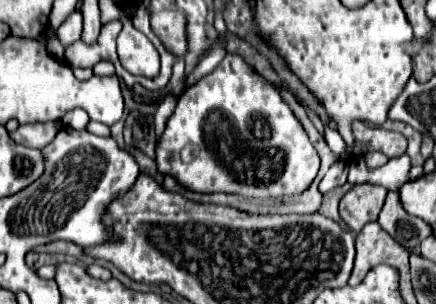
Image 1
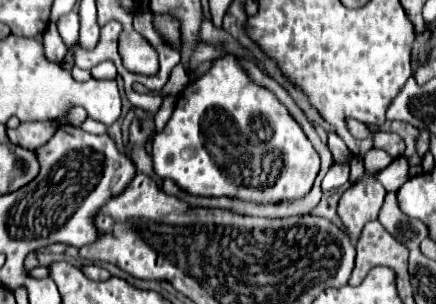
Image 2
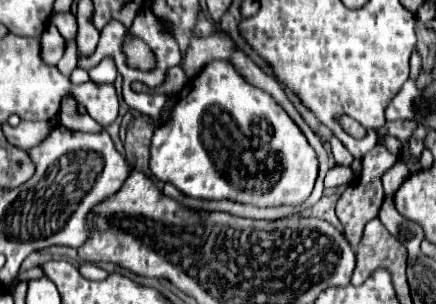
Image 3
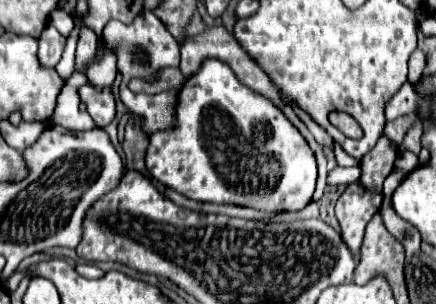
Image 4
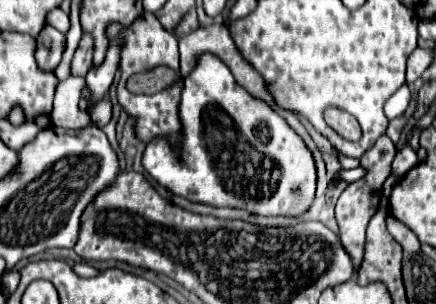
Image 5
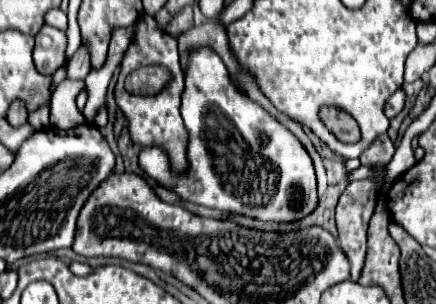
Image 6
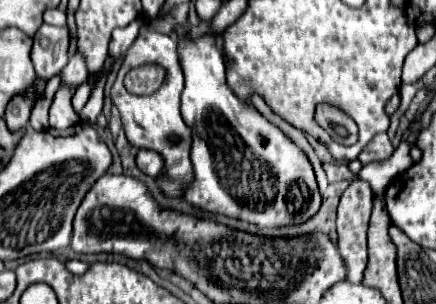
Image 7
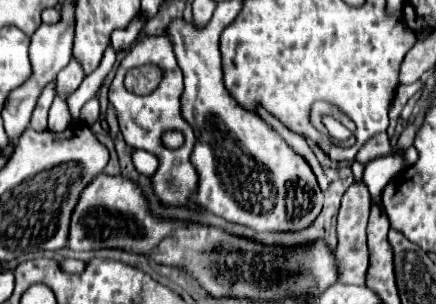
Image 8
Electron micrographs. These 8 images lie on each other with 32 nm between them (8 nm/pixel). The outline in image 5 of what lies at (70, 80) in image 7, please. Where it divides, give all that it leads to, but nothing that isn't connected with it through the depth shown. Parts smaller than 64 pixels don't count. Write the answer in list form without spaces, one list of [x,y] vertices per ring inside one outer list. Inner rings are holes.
[[[82,34],[82,40],[72,60],[72,76],[86,76],[90,66],[92,66],[92,36]]]

